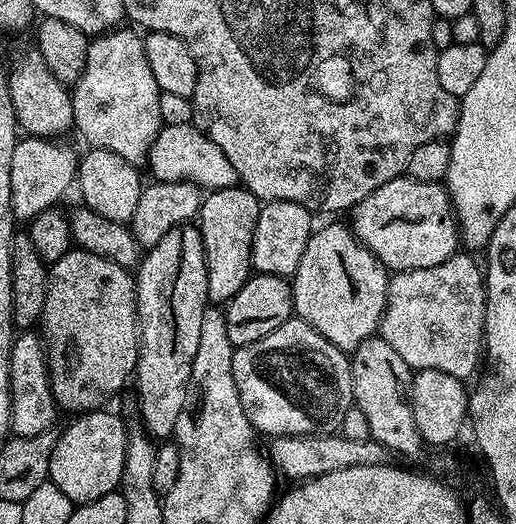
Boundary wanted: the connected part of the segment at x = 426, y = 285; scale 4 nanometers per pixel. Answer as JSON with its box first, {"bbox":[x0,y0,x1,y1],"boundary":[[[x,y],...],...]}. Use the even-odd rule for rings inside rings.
{"bbox":[381,253,487,381],"boundary":[[[456,253],[436,267],[401,271],[390,276],[387,284],[387,310],[381,324],[381,338],[389,345],[393,345],[393,349],[397,349],[401,361],[405,361],[405,365],[409,365],[412,372],[437,369],[441,373],[449,373],[449,377],[467,381],[475,370],[476,372],[480,370],[481,356],[485,351],[483,322],[487,308],[487,289],[480,264],[478,267],[469,256],[471,255],[467,253]]]}

